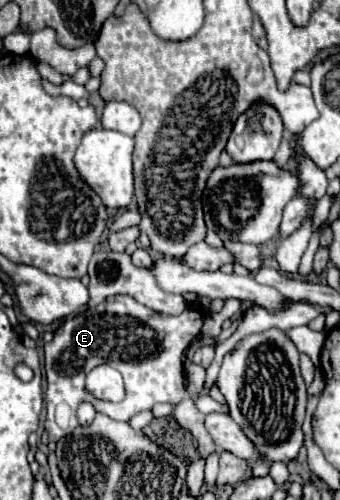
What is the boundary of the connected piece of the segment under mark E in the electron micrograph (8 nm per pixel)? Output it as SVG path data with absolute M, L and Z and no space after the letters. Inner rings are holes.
M112 296L98 308L86 310L78 316L66 318L62 326L54 332L54 340L44 346L46 350L46 378L48 388L44 394L46 420L44 428L52 442L70 434L78 426L76 408L80 402L92 402L98 412L128 422L142 410L150 410L158 402L178 404L186 398L184 388L184 366L182 356L190 346L190 338L198 338L206 314L190 304L180 316L168 316L152 312L148 306L132 300L132 296ZM108 302L110 302L110 328L108 328ZM128 322L128 330L126 330ZM110 364L124 376L126 398L118 404L100 402L94 398L86 386L86 374L100 366Z

